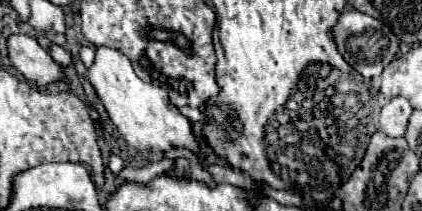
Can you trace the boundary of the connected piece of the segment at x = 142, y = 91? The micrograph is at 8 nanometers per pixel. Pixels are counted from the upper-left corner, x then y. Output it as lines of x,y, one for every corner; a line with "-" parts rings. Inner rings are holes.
97,47
95,61
87,73
91,85
95,87
101,103
105,105
111,123
119,129
125,141
137,149
151,149
151,151
169,151
171,147
187,147
193,153
199,153
199,145
191,131
191,123
187,117
179,113
175,105
171,105
167,91
145,83
133,71
131,61
119,49
113,47

